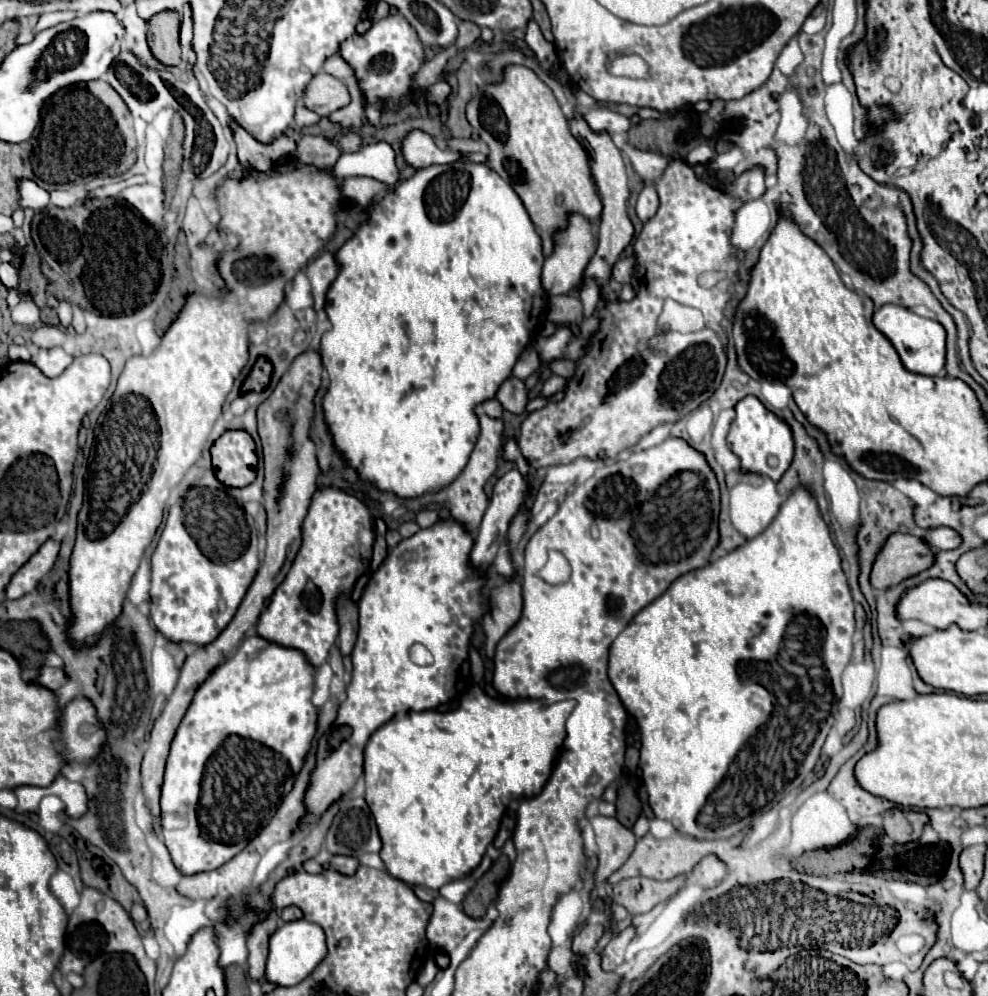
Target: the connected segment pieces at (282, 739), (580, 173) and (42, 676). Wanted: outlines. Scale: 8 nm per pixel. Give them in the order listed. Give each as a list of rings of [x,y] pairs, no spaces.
[[[259,635],[245,637],[235,655],[213,669],[197,687],[179,723],[167,759],[161,791],[165,813],[187,815],[187,827],[163,831],[175,867],[185,873],[211,871],[233,859],[271,821],[285,793],[293,789],[317,731],[317,707],[311,703],[317,669],[299,649],[271,643]]]
[[[511,65],[505,71],[505,79],[499,85],[485,85],[479,89],[477,97],[467,105],[467,119],[471,127],[479,127],[477,135],[483,143],[487,143],[487,165],[495,169],[505,181],[511,183],[515,193],[521,197],[525,209],[533,225],[539,229],[539,237],[543,241],[545,257],[551,255],[555,243],[553,237],[557,231],[567,227],[567,219],[571,213],[583,215],[589,223],[597,223],[601,219],[603,203],[597,193],[597,185],[591,175],[589,155],[581,147],[581,143],[571,135],[567,119],[553,95],[553,91],[527,67]]]
[[[43,667],[41,673],[39,673],[39,677],[37,677],[37,683],[45,685],[51,691],[59,689],[67,681],[69,681],[69,677],[67,677],[67,673],[61,667]]]

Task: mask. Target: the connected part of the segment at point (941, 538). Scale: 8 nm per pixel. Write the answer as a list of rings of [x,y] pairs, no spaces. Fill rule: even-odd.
[[[937,527],[937,529],[931,529],[931,531],[929,531],[929,535],[925,537],[925,541],[927,541],[933,549],[941,551],[941,549],[957,549],[963,539],[961,539],[961,535],[959,535],[955,529],[951,529],[951,527]]]

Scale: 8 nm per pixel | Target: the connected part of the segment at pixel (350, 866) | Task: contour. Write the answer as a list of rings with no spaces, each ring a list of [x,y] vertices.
[[[331,855],[331,861],[329,865],[333,869],[337,869],[339,873],[345,873],[345,875],[353,875],[355,869],[359,867],[359,861],[355,857],[349,857],[349,855]]]

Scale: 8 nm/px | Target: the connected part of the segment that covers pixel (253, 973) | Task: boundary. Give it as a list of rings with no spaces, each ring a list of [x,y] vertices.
[[[271,911],[263,923],[255,923],[251,927],[251,933],[247,937],[247,947],[249,947],[249,977],[251,979],[263,979],[263,967],[267,961],[267,941],[277,929],[277,919],[279,915]]]

